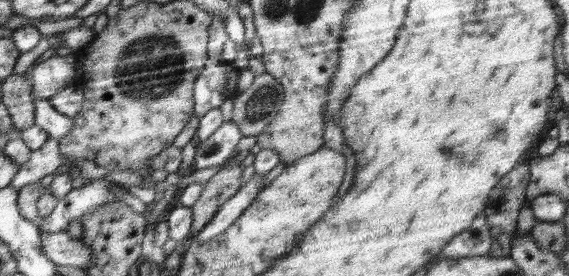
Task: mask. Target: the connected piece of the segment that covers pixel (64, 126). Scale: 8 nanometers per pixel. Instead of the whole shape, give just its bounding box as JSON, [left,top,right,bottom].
[36,97,75,138]

